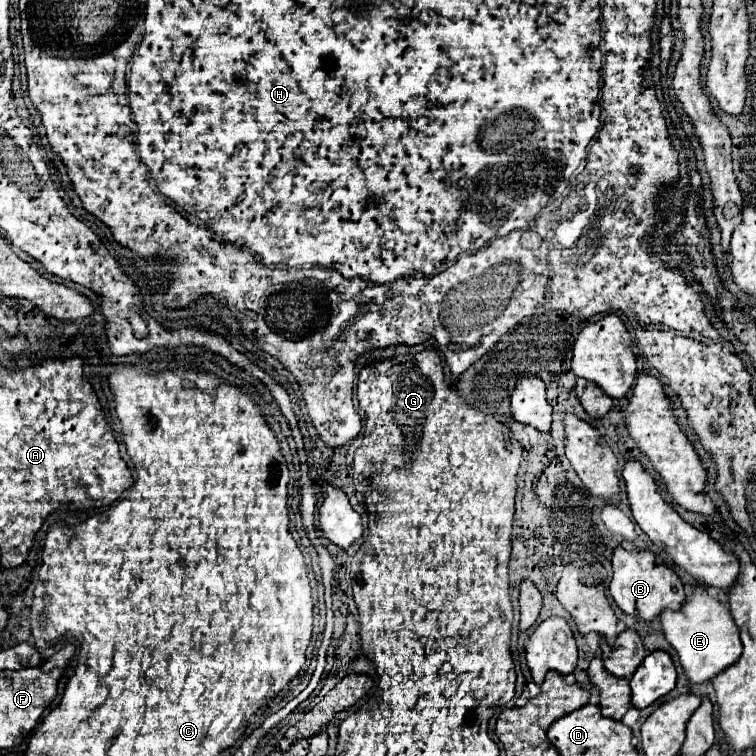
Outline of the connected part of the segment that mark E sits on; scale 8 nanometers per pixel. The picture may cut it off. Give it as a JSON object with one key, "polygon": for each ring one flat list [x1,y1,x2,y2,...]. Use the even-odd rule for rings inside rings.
{"polygon":[[696,588,694,596,686,600,686,604,678,610,664,610,660,614,660,622,664,628,666,640,678,652,680,664,690,680,690,684,704,684,710,682,716,674,724,672,732,664,738,662,742,656,742,642,738,634,738,626,734,624,730,610,718,602,716,598,708,596,704,588]]}

